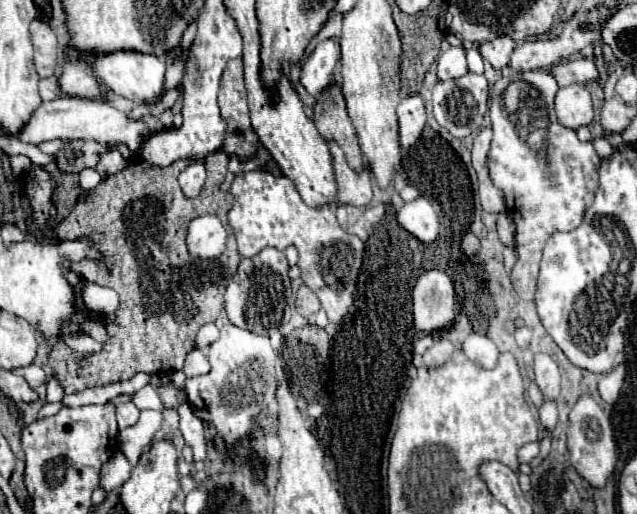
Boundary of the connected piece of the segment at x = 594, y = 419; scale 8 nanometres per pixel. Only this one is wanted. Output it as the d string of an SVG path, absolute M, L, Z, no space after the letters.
M581 394L577 402L573 404L567 420L567 450L569 450L569 460L575 466L575 470L593 486L601 488L605 486L607 478L613 474L615 464L617 464L617 454L615 454L615 442L613 442L613 430L611 422L601 410L601 406L589 396Z

